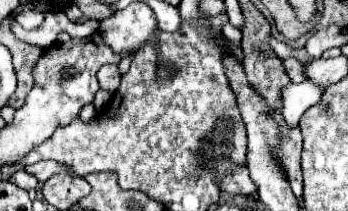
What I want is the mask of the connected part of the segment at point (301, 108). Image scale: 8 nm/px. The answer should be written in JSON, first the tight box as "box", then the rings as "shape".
{"box":[280,83,324,129],"shape":[[[302,83],[302,85],[286,85],[280,91],[282,99],[282,117],[288,129],[296,127],[302,113],[314,105],[322,97],[324,89],[312,87],[312,83]]]}

